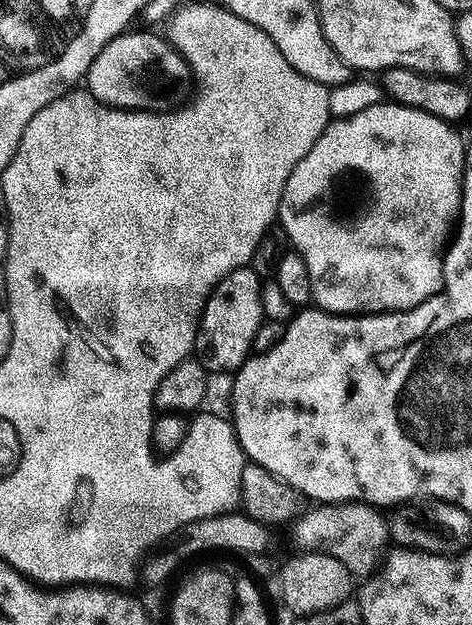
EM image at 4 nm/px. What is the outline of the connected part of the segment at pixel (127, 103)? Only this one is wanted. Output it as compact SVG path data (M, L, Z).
M130 29L95 56L83 82L93 97L104 106L118 110L152 110L164 112L180 107L194 89L193 71L172 42L145 30Z

